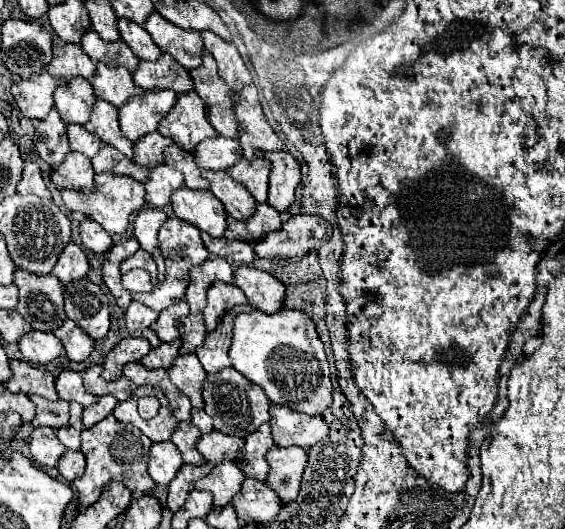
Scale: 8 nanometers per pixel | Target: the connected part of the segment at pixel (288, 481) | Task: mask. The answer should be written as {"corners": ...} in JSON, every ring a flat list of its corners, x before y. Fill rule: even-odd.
{"corners":[[273,446,267,452,267,462,269,462,269,476,267,484,277,492,283,504,295,500,303,476,303,468,307,464,307,454,299,446]]}

